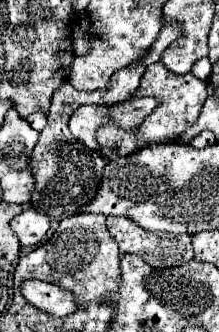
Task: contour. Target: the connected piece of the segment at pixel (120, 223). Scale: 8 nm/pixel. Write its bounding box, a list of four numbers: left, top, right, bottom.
[106,216,192,268]

